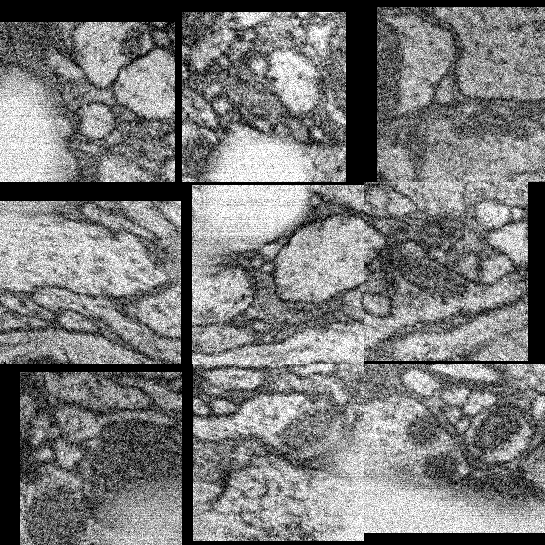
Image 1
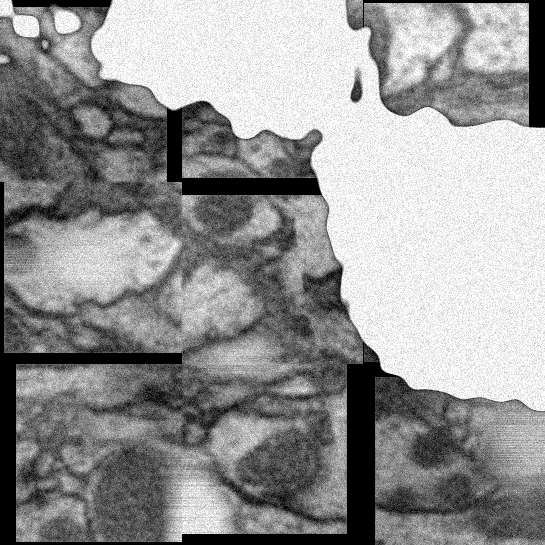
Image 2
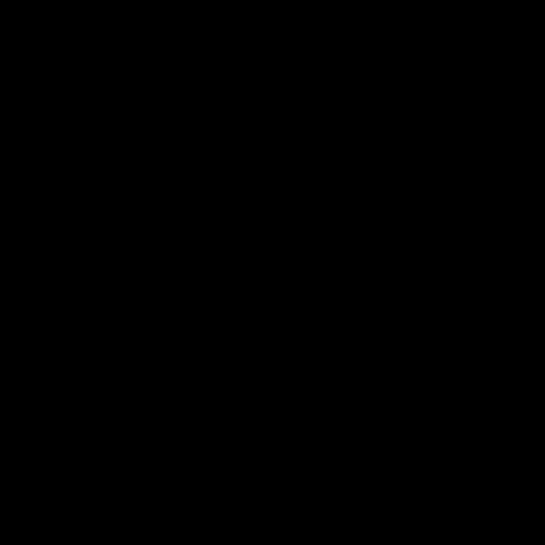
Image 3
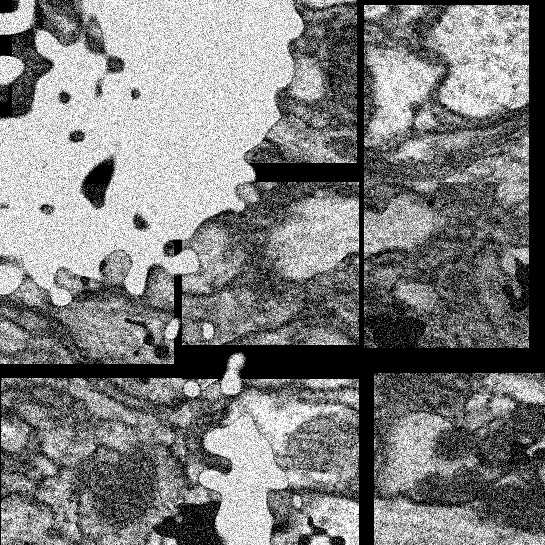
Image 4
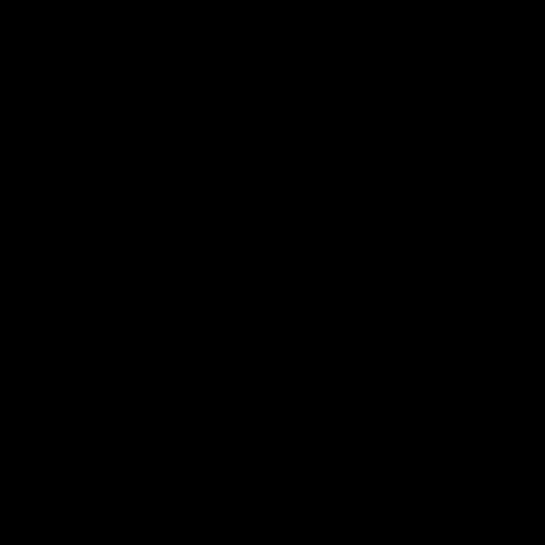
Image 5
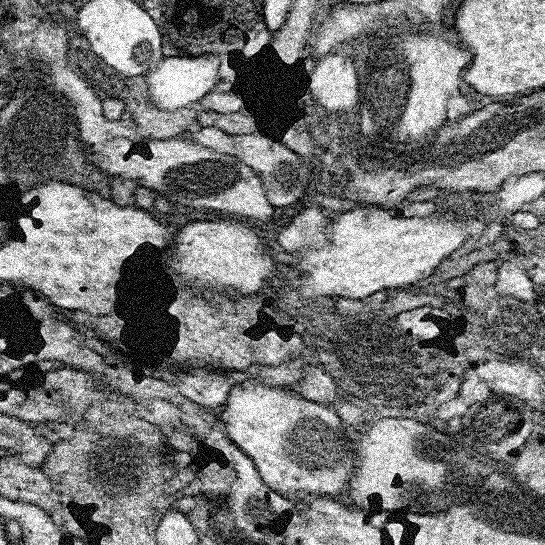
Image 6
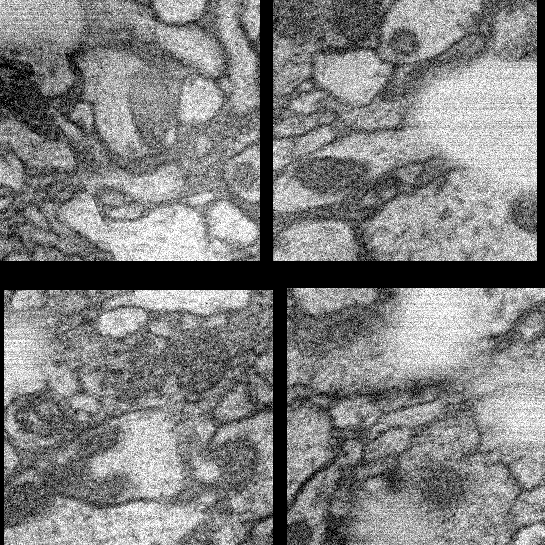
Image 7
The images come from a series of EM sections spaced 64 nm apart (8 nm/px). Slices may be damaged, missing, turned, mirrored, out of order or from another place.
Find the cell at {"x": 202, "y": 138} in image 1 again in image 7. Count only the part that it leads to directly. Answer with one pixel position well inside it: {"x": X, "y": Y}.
{"x": 307, "y": 144}

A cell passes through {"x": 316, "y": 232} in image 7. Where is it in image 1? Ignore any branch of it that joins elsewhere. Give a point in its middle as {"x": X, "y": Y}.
{"x": 206, "y": 296}

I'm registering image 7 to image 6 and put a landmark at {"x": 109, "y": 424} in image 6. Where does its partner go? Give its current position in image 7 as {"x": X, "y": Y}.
{"x": 454, "y": 448}

